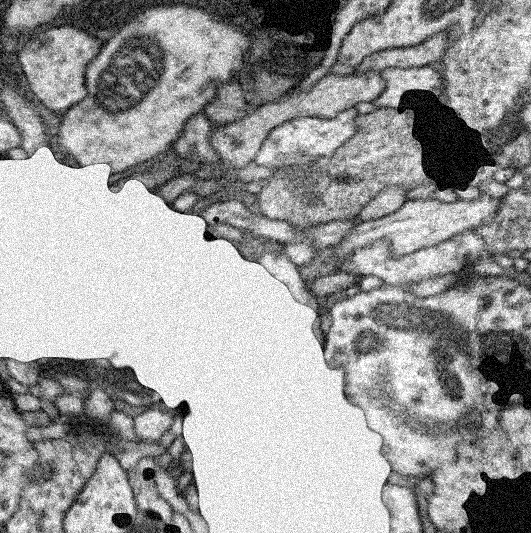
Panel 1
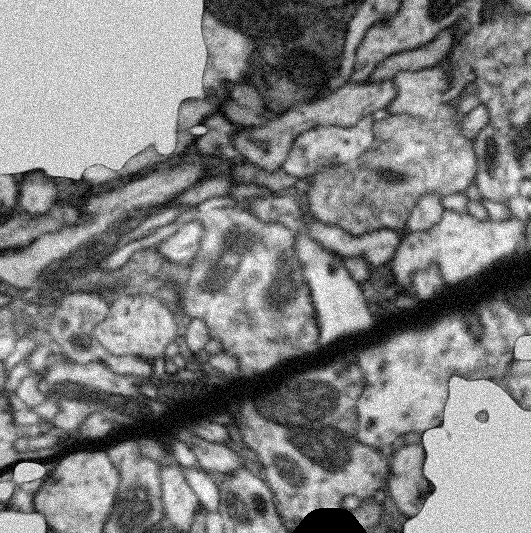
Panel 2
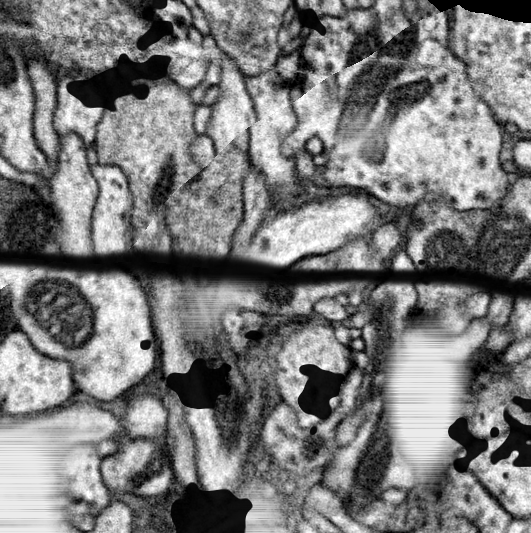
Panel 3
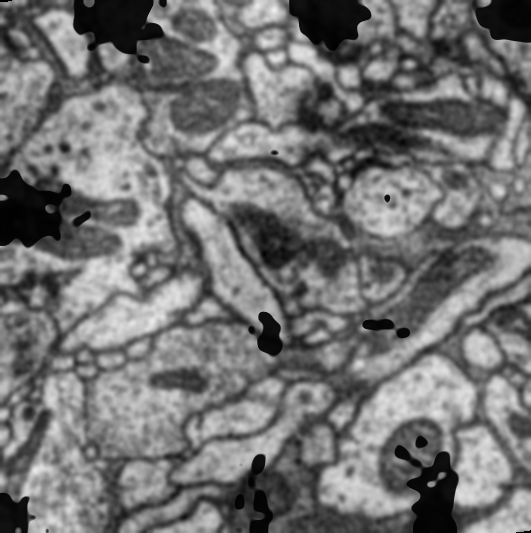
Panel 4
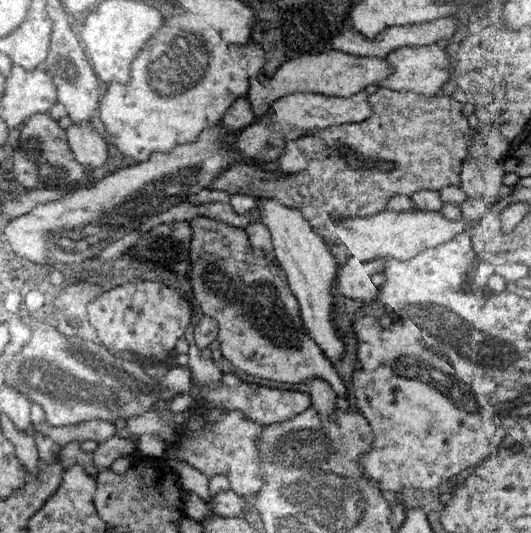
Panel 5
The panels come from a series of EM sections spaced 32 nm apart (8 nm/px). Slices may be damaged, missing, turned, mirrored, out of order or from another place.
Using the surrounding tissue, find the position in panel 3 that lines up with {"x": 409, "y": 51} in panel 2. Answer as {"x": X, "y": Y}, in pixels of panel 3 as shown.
{"x": 36, "y": 110}

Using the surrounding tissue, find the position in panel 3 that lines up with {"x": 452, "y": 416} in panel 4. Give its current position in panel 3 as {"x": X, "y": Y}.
{"x": 88, "y": 365}

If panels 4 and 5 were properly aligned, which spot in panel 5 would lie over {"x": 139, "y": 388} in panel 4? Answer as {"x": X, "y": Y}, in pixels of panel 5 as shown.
{"x": 405, "y": 162}

